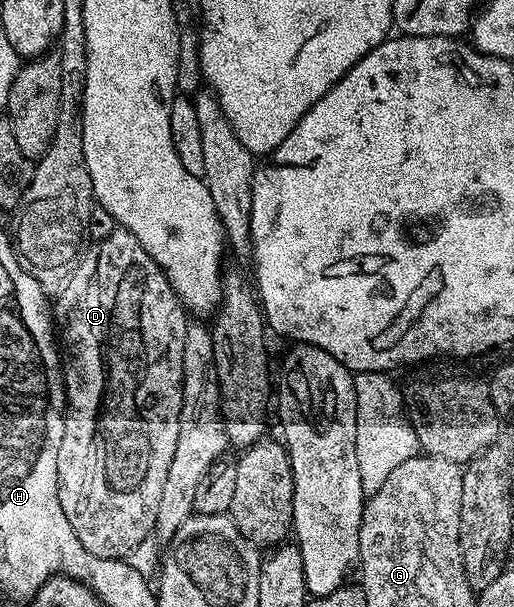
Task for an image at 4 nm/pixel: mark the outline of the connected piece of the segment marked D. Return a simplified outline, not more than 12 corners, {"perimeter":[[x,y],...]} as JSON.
{"perimeter":[[118,226],[57,293],[60,506],[151,539],[188,313]]}

